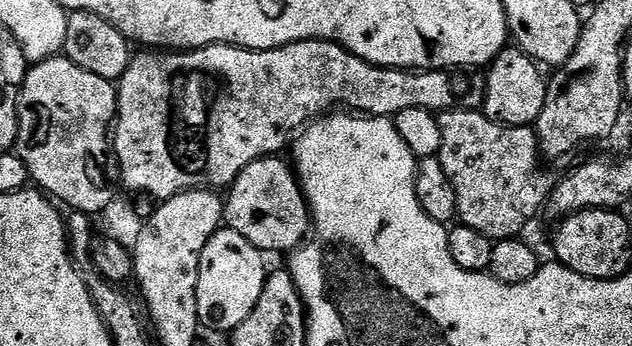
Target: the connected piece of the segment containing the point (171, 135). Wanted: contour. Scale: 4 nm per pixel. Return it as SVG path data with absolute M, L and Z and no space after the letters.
M296 41L293 45L284 45L281 49L240 49L236 45L208 45L205 49L187 51L140 51L132 58L116 85L116 120L110 134L110 145L114 150L114 160L118 166L118 177L133 195L143 195L157 202L170 199L174 195L186 192L187 189L216 187L221 181L224 187L231 187L234 179L250 163L260 157L280 155L284 148L293 144L294 138L309 123L323 118L337 107L347 107L360 115L369 117L387 117L395 119L402 111L410 107L422 107L422 111L441 114L455 106L458 101L458 89L452 86L447 72L438 69L413 71L411 69L384 69L381 65L366 63L358 55L343 49L335 41Z

